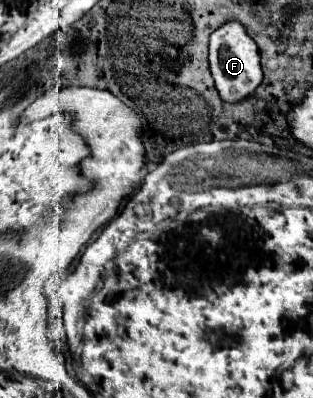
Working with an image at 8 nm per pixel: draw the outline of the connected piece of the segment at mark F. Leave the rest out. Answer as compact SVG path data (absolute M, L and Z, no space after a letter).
M227 21L225 25L221 25L211 33L209 65L211 75L215 79L215 87L221 99L227 103L237 103L245 99L245 95L251 95L261 83L261 55L257 43L249 37L245 25L239 21Z

